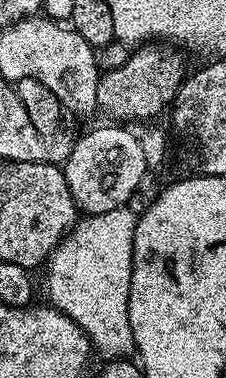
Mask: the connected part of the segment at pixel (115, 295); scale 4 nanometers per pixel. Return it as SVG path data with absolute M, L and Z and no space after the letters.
M129 206L121 207L120 209L108 209L108 213L100 213L99 215L91 215L83 218L81 222L75 226L74 230L59 243L48 260L46 271L46 291L50 294L49 302L56 308L57 311L63 313L72 321L76 321L76 325L80 325L82 332L90 338L93 350L98 351L102 355L107 355L105 358L110 361L126 361L135 354L134 338L132 337L132 325L128 321L128 289L132 285L132 245L134 244L134 234L136 233L136 225L138 224L138 215L135 212L130 212Z

